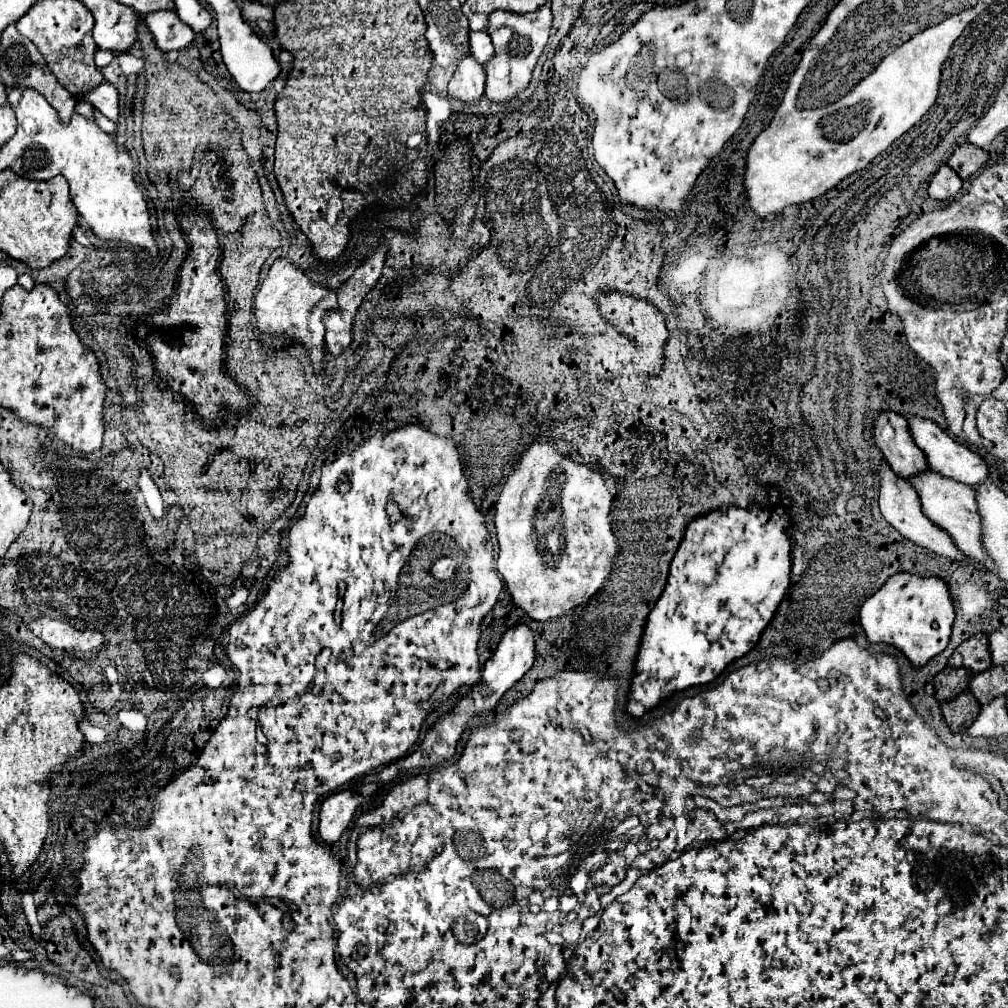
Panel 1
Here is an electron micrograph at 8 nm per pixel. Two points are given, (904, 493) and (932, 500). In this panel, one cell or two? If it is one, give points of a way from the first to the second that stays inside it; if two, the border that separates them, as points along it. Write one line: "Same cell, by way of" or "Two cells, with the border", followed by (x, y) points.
Two cells, with the border (907, 480), (915, 489), (916, 494), (919, 494), (920, 506), (927, 519), (930, 519), (931, 523), (939, 527)

